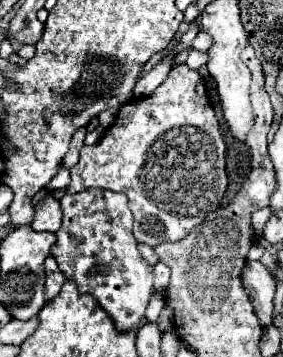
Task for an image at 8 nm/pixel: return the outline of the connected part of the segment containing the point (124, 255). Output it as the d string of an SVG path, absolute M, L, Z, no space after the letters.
M85 189L61 197L63 225L57 231L57 243L51 247L59 271L77 283L79 295L93 295L113 319L117 333L139 331L145 309L153 295L153 267L141 257L131 233L133 215L123 193L105 189Z

